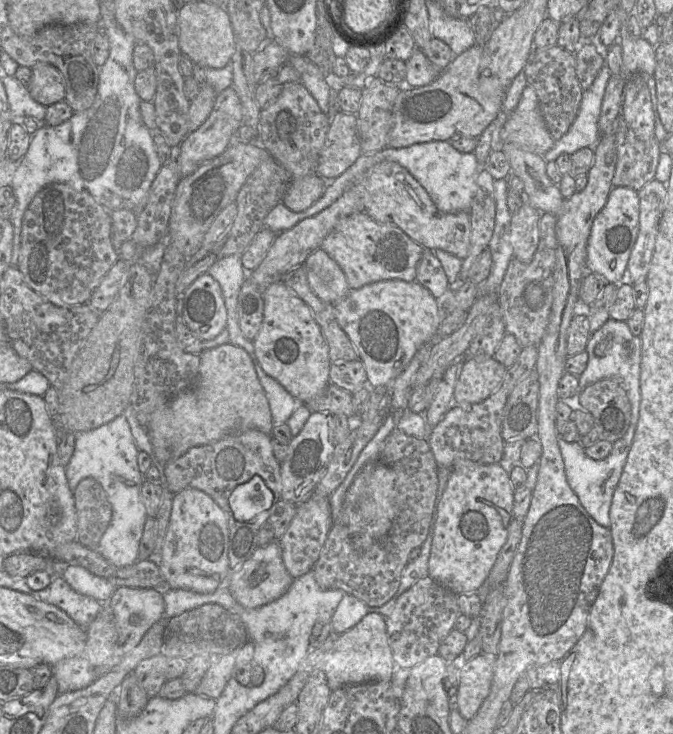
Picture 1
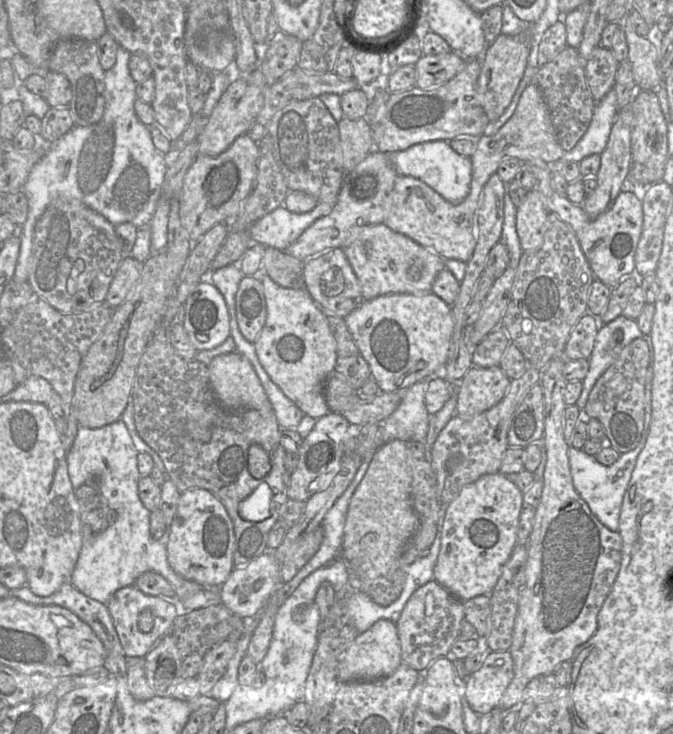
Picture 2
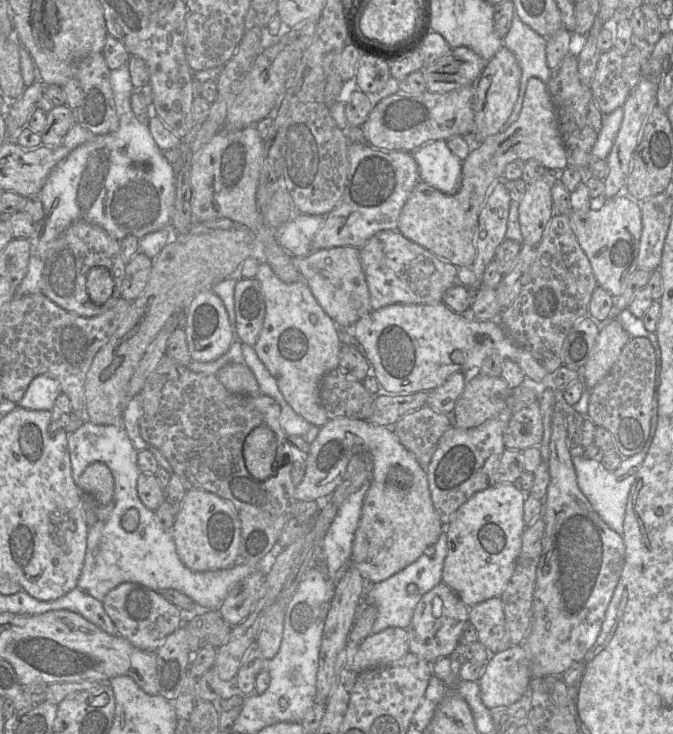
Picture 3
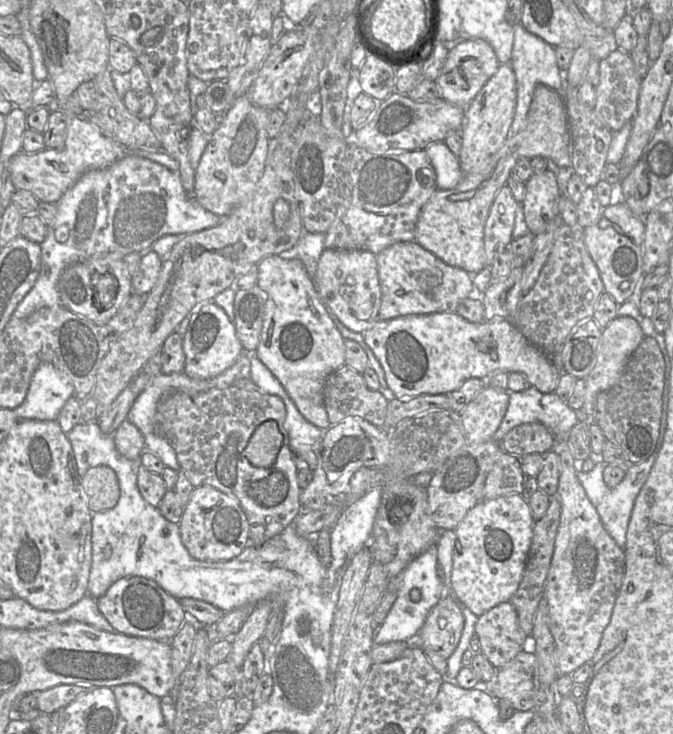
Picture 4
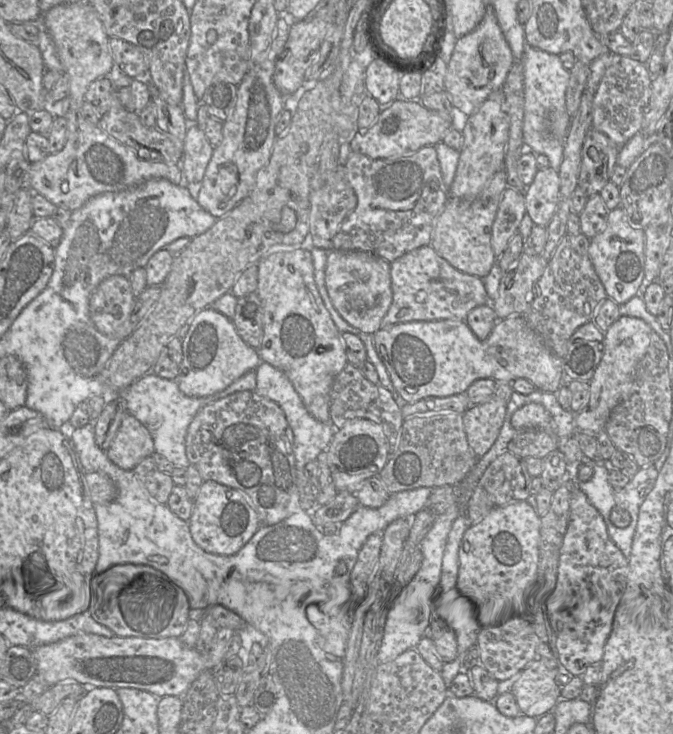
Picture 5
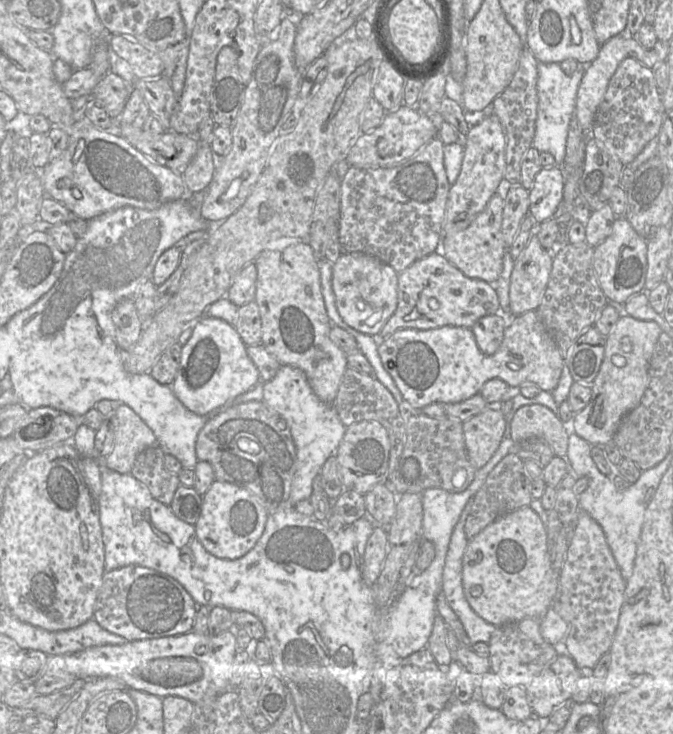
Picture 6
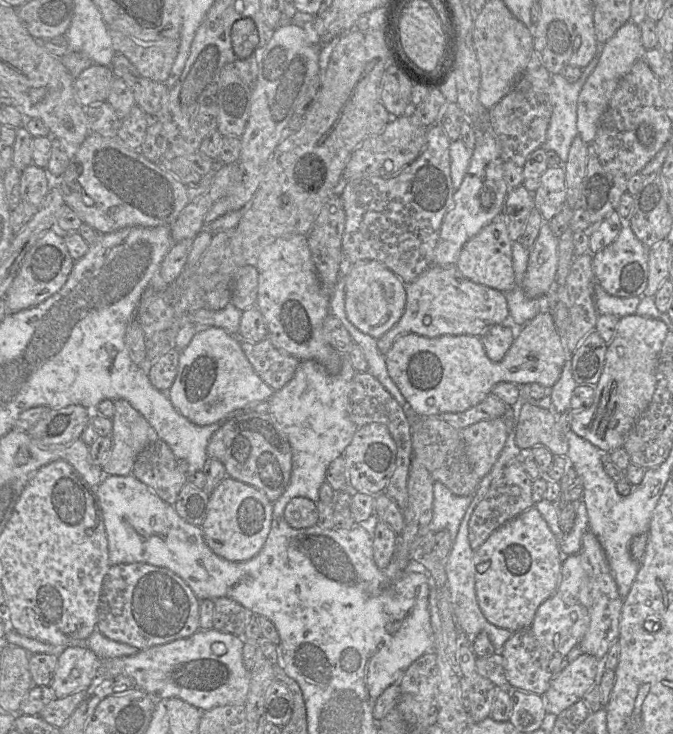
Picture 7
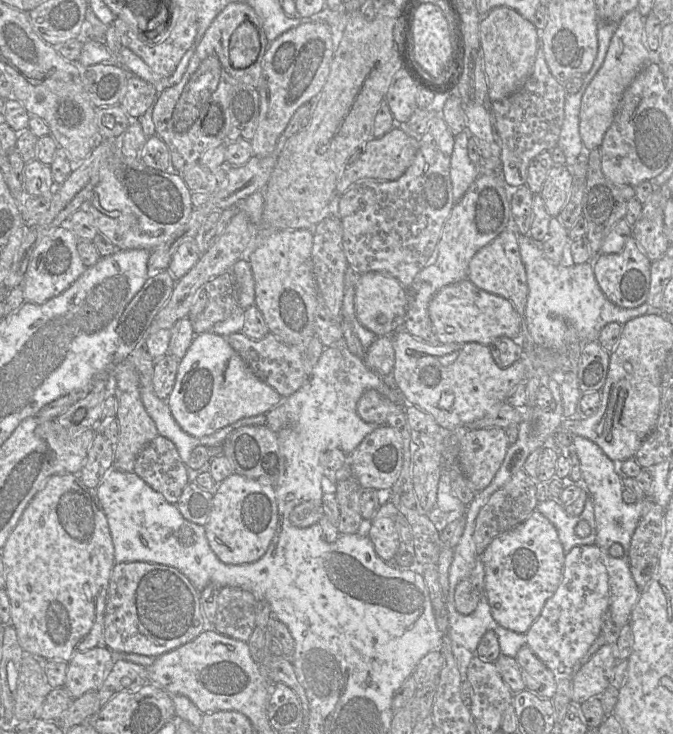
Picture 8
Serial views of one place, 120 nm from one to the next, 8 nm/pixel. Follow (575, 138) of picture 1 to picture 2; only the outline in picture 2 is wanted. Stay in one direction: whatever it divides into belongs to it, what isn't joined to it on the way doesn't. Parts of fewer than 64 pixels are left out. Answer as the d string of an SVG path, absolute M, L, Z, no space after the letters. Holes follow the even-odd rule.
M612 88L596 103L590 125L574 148L570 151L565 151L559 160L547 162L552 166L552 171L561 172L563 164L567 161L579 163L591 154L600 155L607 146L618 111L616 91Z

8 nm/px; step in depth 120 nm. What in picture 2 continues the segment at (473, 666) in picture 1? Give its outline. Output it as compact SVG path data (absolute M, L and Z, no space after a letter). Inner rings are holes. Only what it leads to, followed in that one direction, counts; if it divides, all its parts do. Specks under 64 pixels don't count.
M487 651L482 666L467 676L465 695L471 709L482 716L498 708L513 675L509 651Z

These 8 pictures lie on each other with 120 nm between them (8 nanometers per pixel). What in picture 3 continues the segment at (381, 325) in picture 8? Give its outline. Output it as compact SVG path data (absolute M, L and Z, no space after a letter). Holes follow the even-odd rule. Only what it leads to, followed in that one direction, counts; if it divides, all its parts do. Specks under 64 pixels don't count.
M341 246L312 251L306 257L292 255L292 262L317 302L337 326L352 330L352 326L372 310L358 248Z

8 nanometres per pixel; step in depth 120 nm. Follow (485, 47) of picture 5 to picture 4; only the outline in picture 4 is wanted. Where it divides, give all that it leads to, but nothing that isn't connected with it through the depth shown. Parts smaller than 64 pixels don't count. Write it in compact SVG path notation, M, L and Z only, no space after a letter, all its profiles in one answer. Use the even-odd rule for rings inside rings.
M482 39L465 40L448 46L448 50L446 61L435 82L444 100L466 107L497 72L500 63L491 45Z

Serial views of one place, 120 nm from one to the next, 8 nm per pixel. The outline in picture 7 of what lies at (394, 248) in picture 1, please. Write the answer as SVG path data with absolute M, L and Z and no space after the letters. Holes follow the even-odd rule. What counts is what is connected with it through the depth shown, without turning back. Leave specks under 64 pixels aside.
M432 264L413 282L406 285L406 306L399 321L377 339L377 348L385 356L396 338L415 333L434 338L442 335L481 336L491 326L509 318L505 293L465 278L455 265Z

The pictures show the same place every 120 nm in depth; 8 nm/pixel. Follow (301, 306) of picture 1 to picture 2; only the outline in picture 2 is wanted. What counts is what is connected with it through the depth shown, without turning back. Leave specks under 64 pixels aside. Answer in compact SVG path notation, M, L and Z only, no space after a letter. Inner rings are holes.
M260 272L266 300L266 321L254 346L260 364L281 391L303 413L318 419L329 413L324 384L335 371L337 344L326 313L314 302L305 288L284 288L265 272Z

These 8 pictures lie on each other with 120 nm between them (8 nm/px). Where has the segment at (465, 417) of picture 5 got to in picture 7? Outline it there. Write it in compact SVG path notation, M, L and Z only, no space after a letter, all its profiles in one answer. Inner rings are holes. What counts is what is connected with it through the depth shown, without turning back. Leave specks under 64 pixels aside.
M502 418L481 420L461 430L468 462L479 479L488 474L499 458L507 437Z

